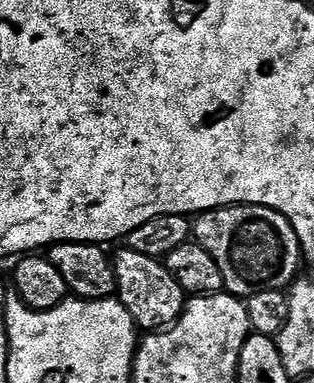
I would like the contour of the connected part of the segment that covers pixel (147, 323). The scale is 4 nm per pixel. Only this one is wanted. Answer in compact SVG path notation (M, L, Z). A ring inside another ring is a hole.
M122 249L118 255L112 256L115 277L117 278L116 298L131 313L142 332L152 333L173 326L177 318L185 312L187 296L185 290L171 277L164 262L151 257L143 257L143 253L135 253Z

